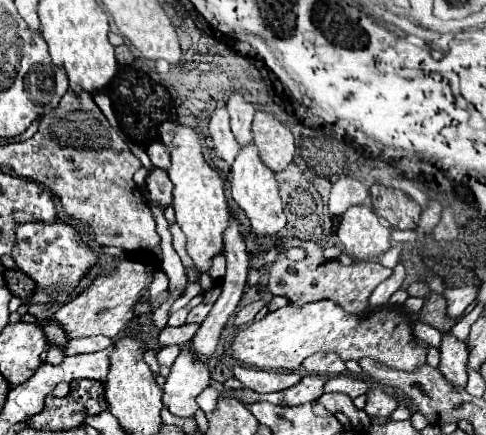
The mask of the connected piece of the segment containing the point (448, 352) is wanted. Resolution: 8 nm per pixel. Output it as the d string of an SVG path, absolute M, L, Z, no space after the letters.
M444 333L442 345L440 345L440 373L456 391L462 391L466 387L466 381L468 381L466 363L468 363L466 343L458 341L450 333Z

